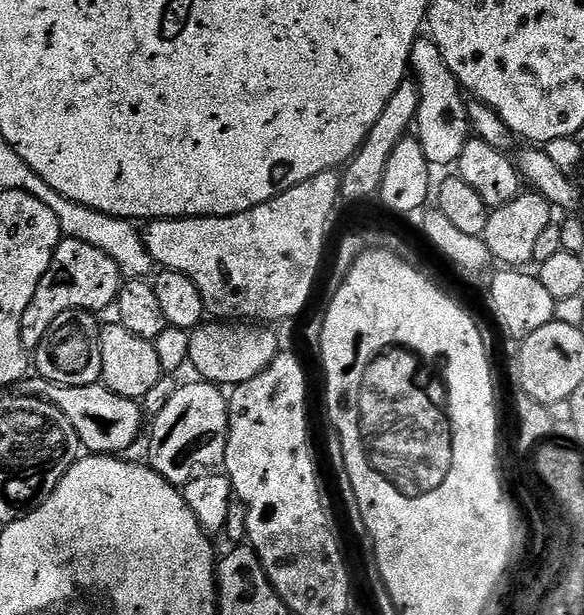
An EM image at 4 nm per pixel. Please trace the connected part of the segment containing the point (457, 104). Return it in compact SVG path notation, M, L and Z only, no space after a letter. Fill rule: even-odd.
M420 36L416 41L411 52L409 69L415 84L419 86L419 110L413 129L425 151L425 159L433 167L454 166L473 133L470 119L467 118L468 102L463 101L464 90L453 71L449 71L437 43L430 36Z

